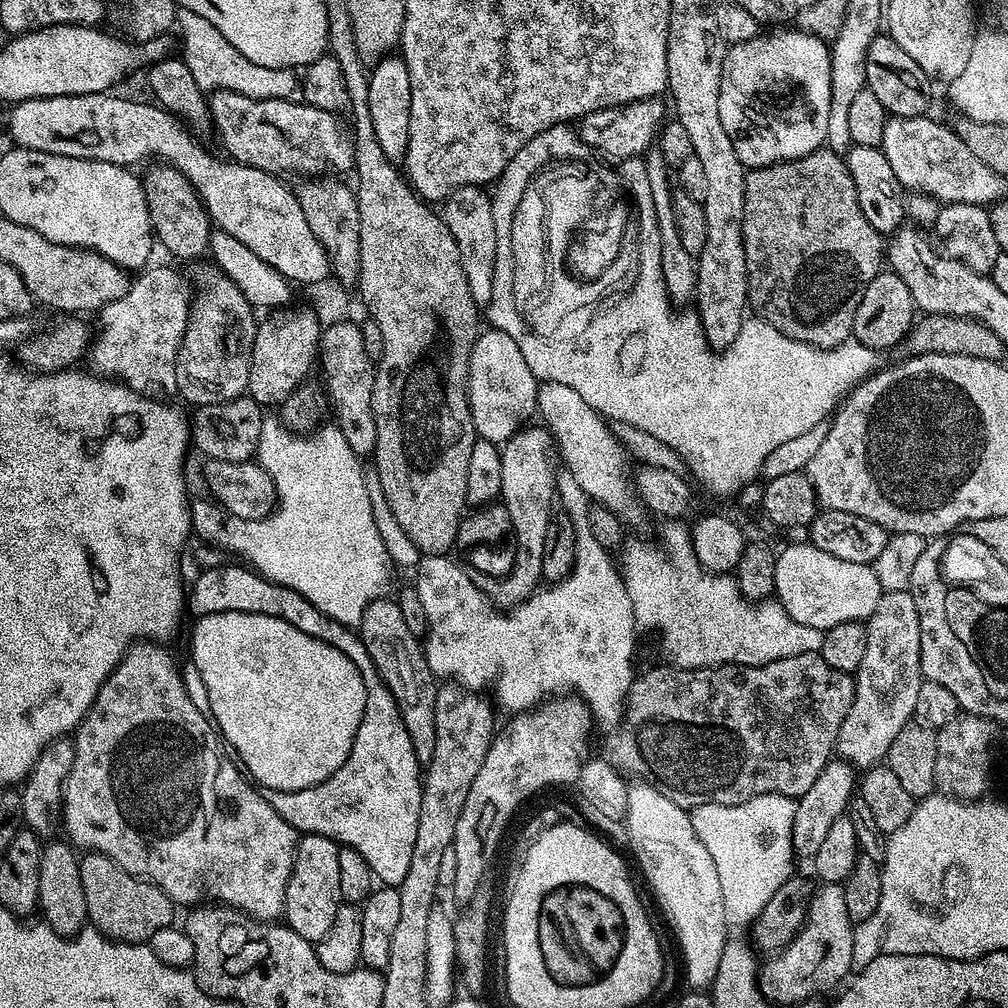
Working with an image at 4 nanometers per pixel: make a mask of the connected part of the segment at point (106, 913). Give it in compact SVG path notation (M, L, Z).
M88 852L80 856L82 891L86 893L88 924L108 937L123 944L142 944L158 930L173 927L172 899L156 884L145 880L118 866L106 854Z

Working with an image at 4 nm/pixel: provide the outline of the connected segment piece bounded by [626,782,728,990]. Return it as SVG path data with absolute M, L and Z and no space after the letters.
M636 782L629 787L627 824L632 852L640 859L640 868L661 910L668 915L672 932L680 943L684 972L688 975L687 987L711 989L728 936L722 886L718 882L718 866L714 866L714 858L710 858L698 834L694 834L689 809L670 802L670 798L653 784Z

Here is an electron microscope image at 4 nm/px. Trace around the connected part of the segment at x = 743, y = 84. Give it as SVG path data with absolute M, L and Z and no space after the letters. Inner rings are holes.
M780 30L731 45L722 62L718 115L722 117L722 130L726 130L726 134L730 134L730 142L734 142L734 154L738 154L748 170L802 158L821 148L826 138L826 122L830 118L829 45L810 32L776 31Z

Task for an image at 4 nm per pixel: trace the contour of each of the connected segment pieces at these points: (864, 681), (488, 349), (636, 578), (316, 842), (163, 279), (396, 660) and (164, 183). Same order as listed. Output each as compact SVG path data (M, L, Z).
M885 591L881 596L877 609L866 621L866 654L862 654L854 679L854 702L850 714L846 714L846 722L842 722L842 730L838 730L834 752L856 770L867 770L887 757L898 730L916 716L918 690L925 682L922 634L911 591Z
M485 329L476 338L476 342L468 355L468 405L474 422L476 435L479 439L503 444L525 425L531 415L534 416L537 404L539 381L526 363L522 350L514 342L514 338L500 329Z
M668 518L663 521L660 528L660 544L664 547L664 552L660 548L655 548L652 544L647 544L644 540L632 540L619 549L618 567L620 576L626 586L626 594L632 603L632 620L641 633L657 632L660 635L660 652L665 656L669 665L678 668L711 668L717 664L765 664L778 658L790 658L794 654L806 654L807 652L819 652L824 641L824 632L813 628L813 626L804 626L801 622L794 621L783 608L776 598L769 598L759 602L753 602L746 599L744 595L736 589L736 581L731 575L718 572L705 571L703 565L696 560L692 551L692 537L687 527L680 525L681 521L676 518Z
M301 835L296 841L296 853L290 870L290 880L286 882L286 902L283 919L302 938L310 941L326 938L334 914L338 914L342 903L340 875L338 874L338 854L341 845L325 836Z
M152 268L141 271L140 276L131 281L122 294L114 302L110 302L100 309L98 319L100 319L100 329L95 329L94 339L86 352L87 367L95 375L111 378L128 388L133 388L135 392L141 394L160 394L163 388L169 390L176 387L176 359L180 343L186 330L188 321L188 310L190 307L190 284L188 284L172 268Z
M377 597L368 604L358 625L358 635L376 672L391 690L417 760L426 764L434 752L434 702L438 684L424 660L419 639L407 629L397 601L385 598Z
M165 164L153 165L146 174L143 173L141 184L146 196L149 227L155 239L174 256L184 260L198 258L207 253L209 244L209 234L212 229L211 221L208 219L207 212L200 201L200 197L193 190L190 181L178 170L174 170Z

